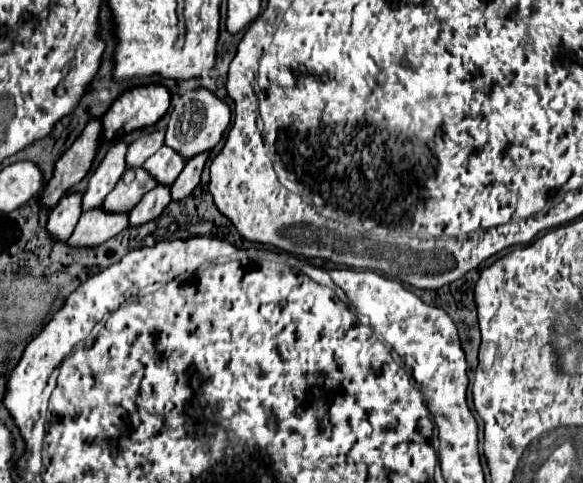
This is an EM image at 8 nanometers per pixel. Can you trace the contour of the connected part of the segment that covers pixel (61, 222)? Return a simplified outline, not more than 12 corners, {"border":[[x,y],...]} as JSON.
{"border":[[67,194],[45,226],[51,240],[65,242],[81,216],[81,196]]}

